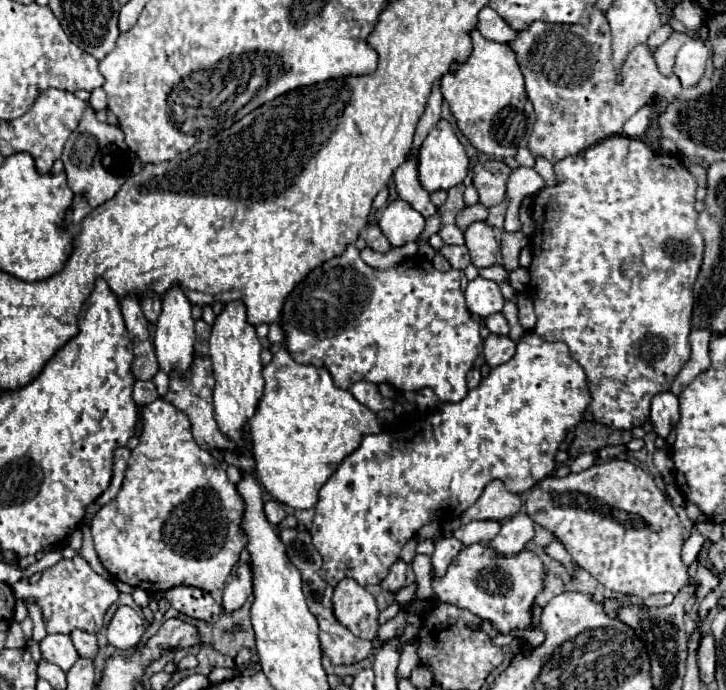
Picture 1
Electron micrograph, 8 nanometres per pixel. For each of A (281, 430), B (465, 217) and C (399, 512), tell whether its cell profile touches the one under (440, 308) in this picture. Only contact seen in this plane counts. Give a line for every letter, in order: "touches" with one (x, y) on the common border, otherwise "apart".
A: touches (315, 365)
B: apart
C: touches (457, 401)

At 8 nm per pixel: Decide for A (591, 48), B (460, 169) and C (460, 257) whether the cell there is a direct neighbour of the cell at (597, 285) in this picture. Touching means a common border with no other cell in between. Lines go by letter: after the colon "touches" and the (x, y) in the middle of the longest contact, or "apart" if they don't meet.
A: touches (588, 147)
B: apart
C: apart

